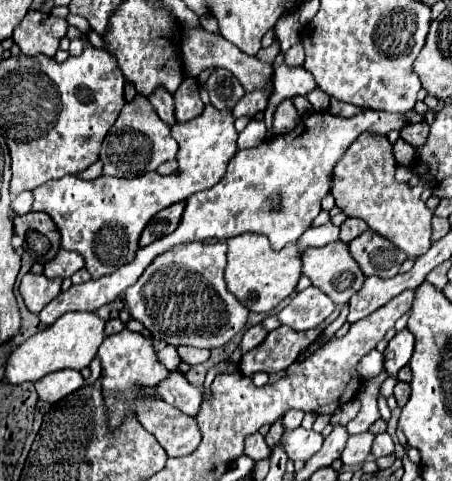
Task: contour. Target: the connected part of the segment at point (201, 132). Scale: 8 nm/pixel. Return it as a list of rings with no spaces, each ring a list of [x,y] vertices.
[[[207,104],[197,118],[183,124],[177,122],[171,128],[171,136],[179,145],[176,155],[178,171],[173,176],[161,176],[157,172],[147,172],[139,178],[101,176],[95,180],[63,176],[33,190],[33,210],[43,210],[53,218],[61,232],[61,248],[79,252],[85,258],[85,268],[93,280],[119,270],[125,262],[133,262],[145,224],[159,210],[217,184],[237,152],[233,112],[217,110],[211,104]]]

